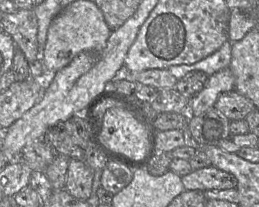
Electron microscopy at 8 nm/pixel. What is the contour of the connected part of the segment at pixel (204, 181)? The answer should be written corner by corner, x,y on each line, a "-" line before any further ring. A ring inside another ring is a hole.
214,166
193,170
181,177
185,190
188,191
220,191
237,187
237,179
230,173
221,171

